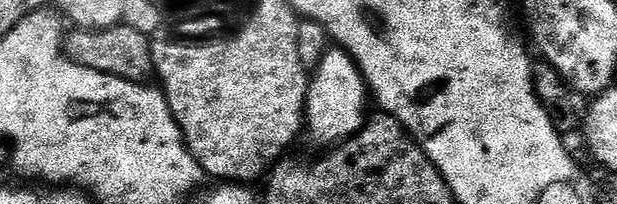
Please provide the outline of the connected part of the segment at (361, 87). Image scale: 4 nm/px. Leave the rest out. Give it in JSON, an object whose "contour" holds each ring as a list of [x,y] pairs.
{"contour":[[[331,47],[326,57],[316,69],[316,79],[310,85],[310,95],[306,101],[308,132],[318,144],[337,146],[364,127],[368,119],[366,103],[371,103],[372,92],[357,61],[345,48]]]}

